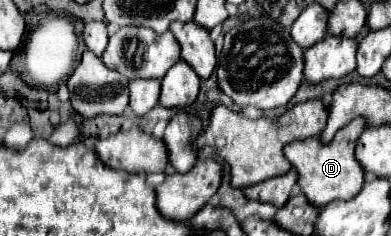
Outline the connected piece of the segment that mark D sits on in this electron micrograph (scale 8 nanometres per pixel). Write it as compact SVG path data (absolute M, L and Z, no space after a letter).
M355 119L347 127L343 127L331 143L323 143L319 137L309 137L305 141L293 141L283 151L289 163L299 171L299 185L303 195L317 207L331 203L333 199L351 199L357 191L363 189L365 169L357 165L357 157L353 153L353 145L357 145L357 137L367 129L365 119Z

